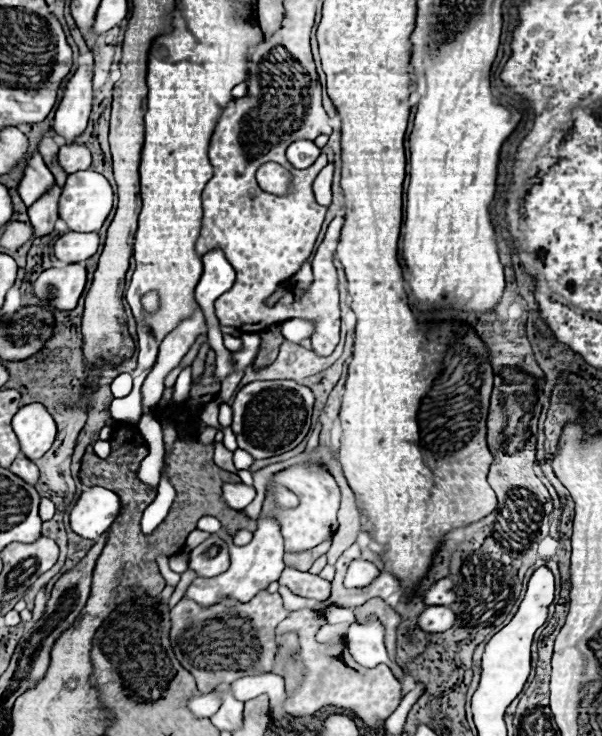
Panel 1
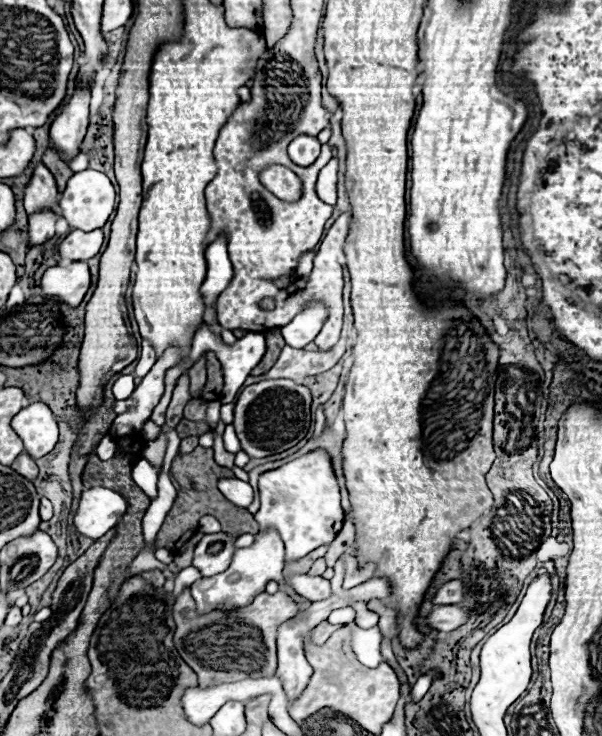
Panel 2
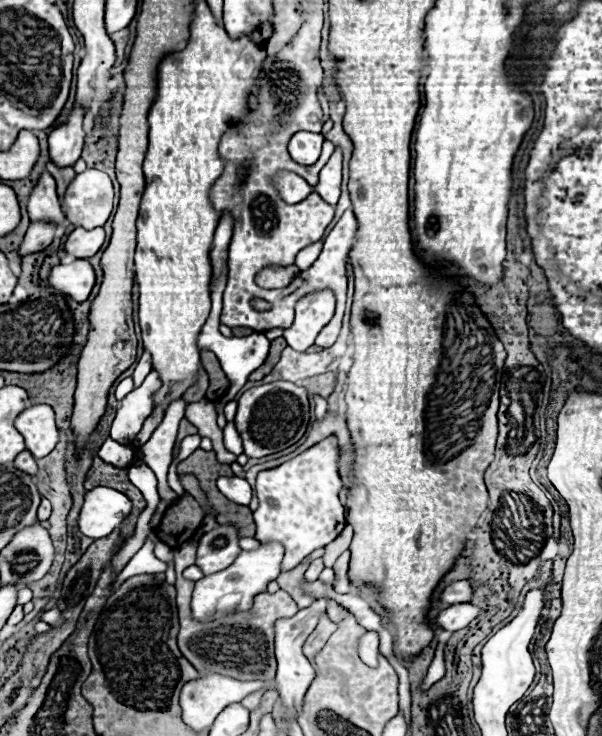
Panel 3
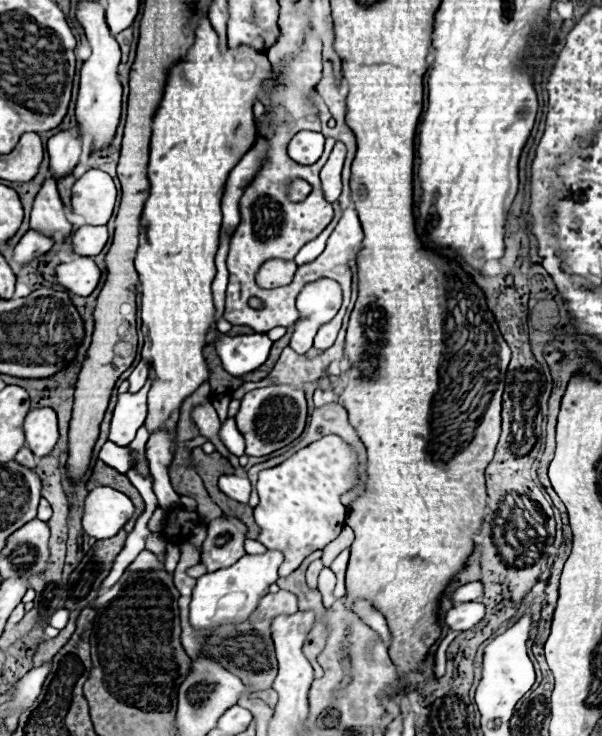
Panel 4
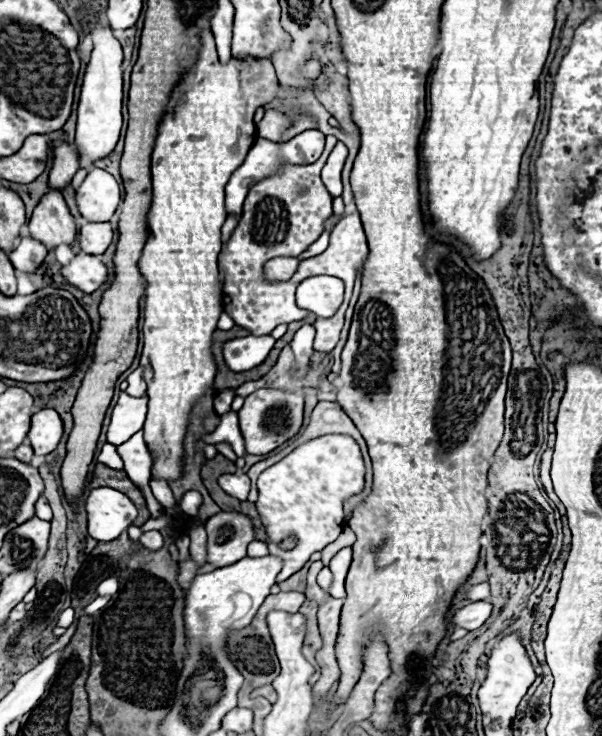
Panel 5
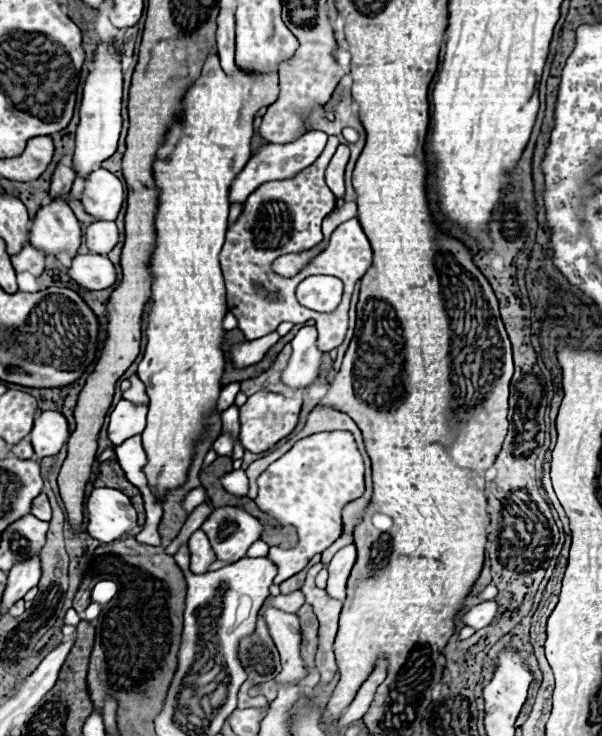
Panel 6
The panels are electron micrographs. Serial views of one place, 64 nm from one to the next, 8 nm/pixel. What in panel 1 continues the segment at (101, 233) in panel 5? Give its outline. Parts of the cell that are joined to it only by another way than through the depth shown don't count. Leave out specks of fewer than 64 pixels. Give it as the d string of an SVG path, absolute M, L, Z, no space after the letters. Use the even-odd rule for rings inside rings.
M66 232L54 242L54 256L66 264L84 262L96 254L98 244L96 232Z

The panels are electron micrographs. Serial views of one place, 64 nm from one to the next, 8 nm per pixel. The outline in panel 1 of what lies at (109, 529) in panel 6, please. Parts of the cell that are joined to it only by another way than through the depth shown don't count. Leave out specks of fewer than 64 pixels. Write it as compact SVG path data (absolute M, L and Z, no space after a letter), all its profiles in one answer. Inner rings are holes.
M92 486L76 500L70 512L70 528L86 540L96 540L112 526L118 512L120 498L102 486Z

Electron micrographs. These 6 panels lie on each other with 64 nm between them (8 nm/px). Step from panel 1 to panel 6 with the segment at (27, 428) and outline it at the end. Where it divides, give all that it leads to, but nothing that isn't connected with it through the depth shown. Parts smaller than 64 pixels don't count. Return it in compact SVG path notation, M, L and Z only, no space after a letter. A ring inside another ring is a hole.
M46 410L34 420L34 428L30 432L30 440L38 458L54 456L66 444L70 432L66 418L56 410Z

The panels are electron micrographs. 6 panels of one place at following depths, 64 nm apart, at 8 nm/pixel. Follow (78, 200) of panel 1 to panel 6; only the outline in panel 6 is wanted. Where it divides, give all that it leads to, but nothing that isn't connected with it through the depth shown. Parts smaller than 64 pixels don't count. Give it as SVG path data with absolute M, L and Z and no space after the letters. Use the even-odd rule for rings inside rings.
M98 168L88 174L80 202L92 218L116 220L124 202L124 186L112 172Z

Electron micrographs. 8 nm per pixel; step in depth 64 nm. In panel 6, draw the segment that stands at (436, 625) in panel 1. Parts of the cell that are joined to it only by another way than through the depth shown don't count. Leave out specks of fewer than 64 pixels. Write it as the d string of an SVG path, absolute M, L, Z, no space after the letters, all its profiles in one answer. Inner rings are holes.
M486 600L486 602L480 602L480 604L464 610L462 616L460 616L460 622L464 626L470 626L474 630L480 630L480 628L488 626L494 620L496 610L498 610L498 604L494 600Z

